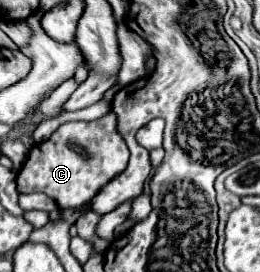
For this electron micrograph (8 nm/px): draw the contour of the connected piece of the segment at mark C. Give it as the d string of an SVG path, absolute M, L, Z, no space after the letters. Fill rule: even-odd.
M110 111L106 113L104 117L100 119L94 119L94 121L72 121L72 123L64 123L48 141L40 143L40 145L34 145L26 163L22 165L18 177L16 177L16 183L18 183L18 191L20 193L46 193L48 197L52 197L60 209L68 209L68 207L80 207L84 203L88 203L98 191L100 187L104 187L108 181L112 181L116 175L120 175L126 165L128 165L128 159L130 159L130 151L122 139L122 135L118 133L118 121L116 121L116 113ZM90 141L90 163L86 163L80 155L76 155L74 151L68 149L68 143L78 143L82 147L88 147L86 143Z

